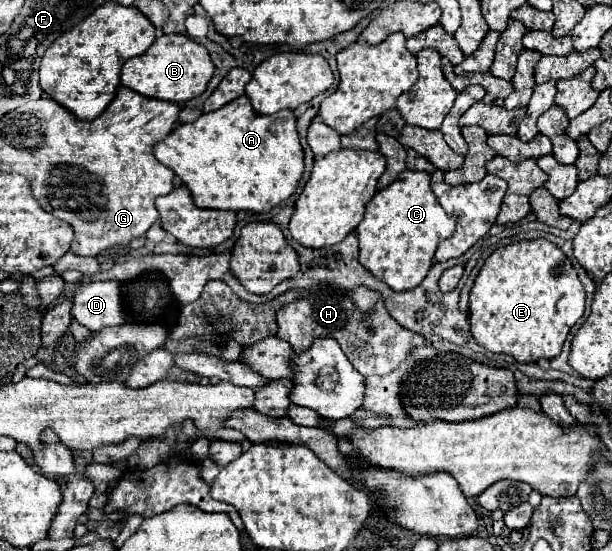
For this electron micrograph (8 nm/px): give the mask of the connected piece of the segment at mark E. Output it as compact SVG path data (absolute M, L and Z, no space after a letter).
M534 239L534 241L518 241L518 243L512 243L512 245L506 245L506 247L500 247L496 249L484 263L484 267L480 269L476 281L474 281L474 287L472 287L472 293L470 293L470 327L472 327L472 337L476 339L478 345L486 347L488 351L492 353L506 353L506 355L512 355L518 363L536 363L538 359L554 359L560 355L562 351L562 345L570 333L570 329L578 323L578 319L584 315L584 301L586 301L586 293L584 293L584 285L580 283L578 275L576 275L576 269L572 267L570 259L554 245L550 243L548 239Z

